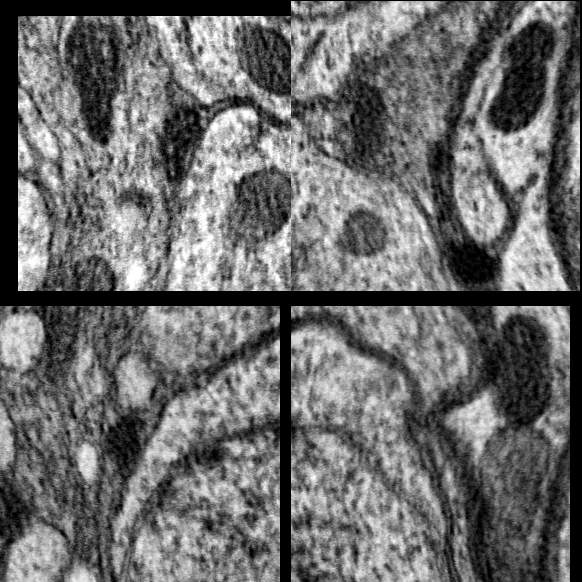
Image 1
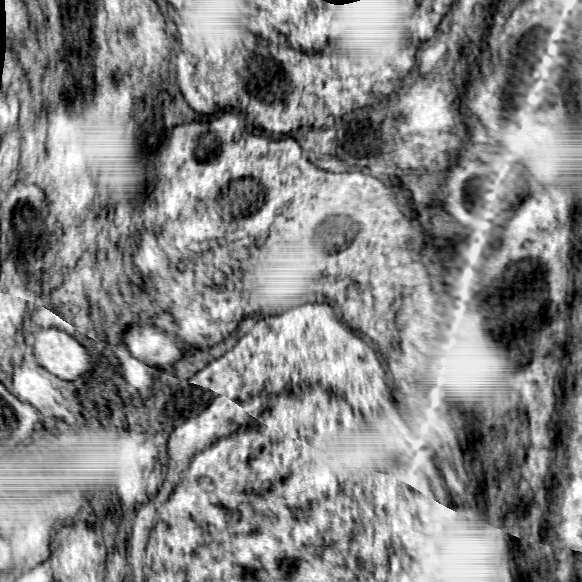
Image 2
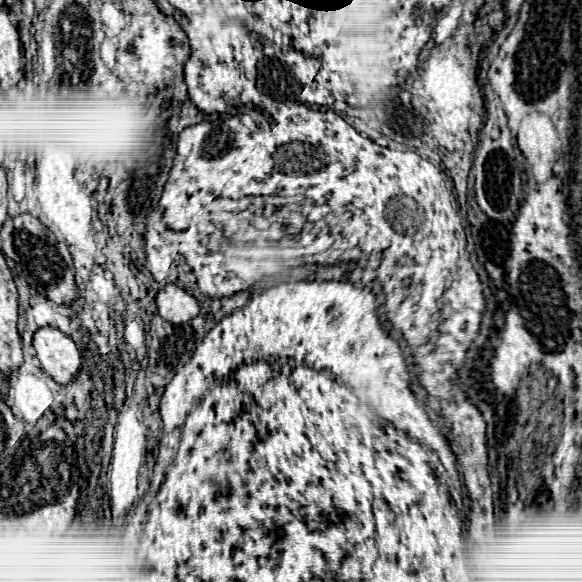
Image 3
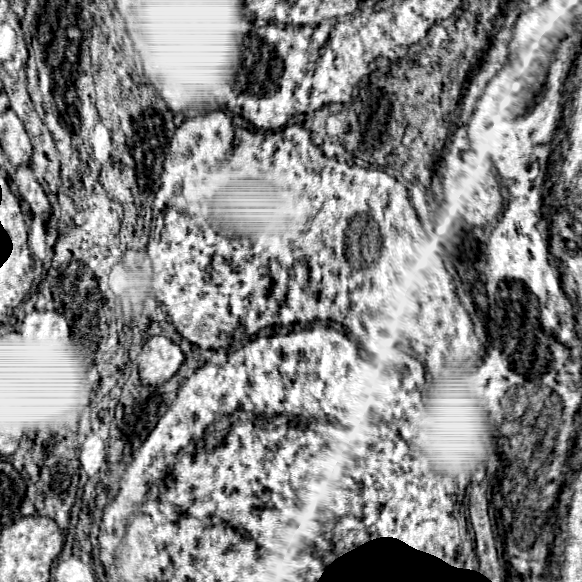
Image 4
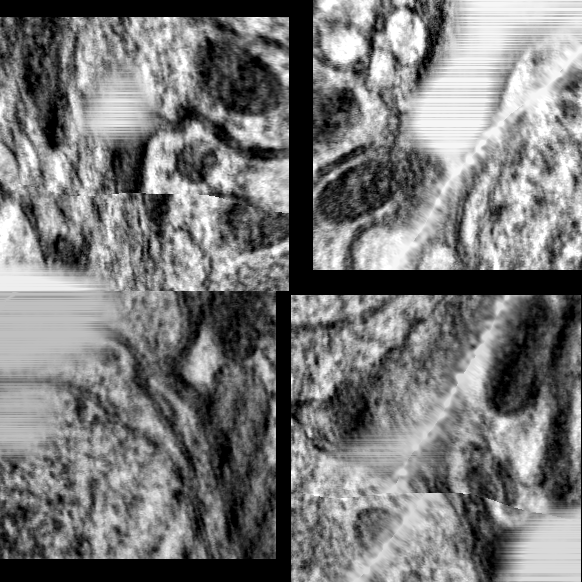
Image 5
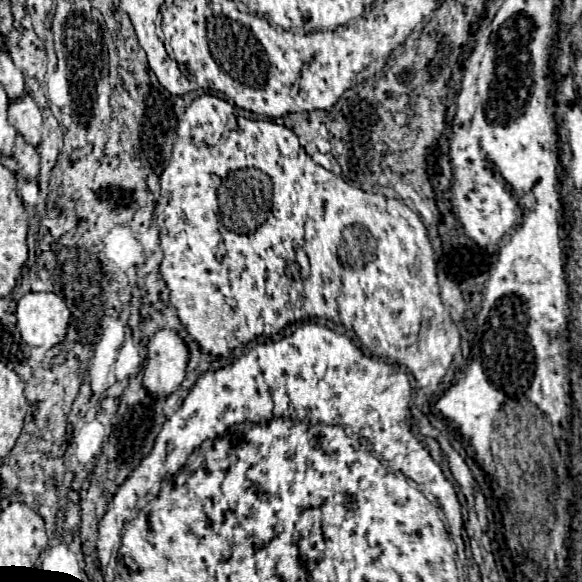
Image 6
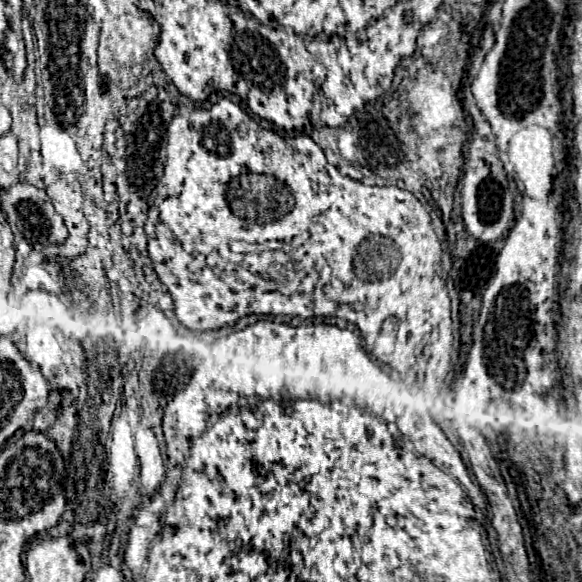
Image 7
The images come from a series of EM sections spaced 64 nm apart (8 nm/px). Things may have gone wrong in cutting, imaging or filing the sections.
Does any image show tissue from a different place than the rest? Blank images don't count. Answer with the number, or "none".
none

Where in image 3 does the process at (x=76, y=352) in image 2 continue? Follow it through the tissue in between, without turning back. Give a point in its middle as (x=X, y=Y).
(x=59, y=355)

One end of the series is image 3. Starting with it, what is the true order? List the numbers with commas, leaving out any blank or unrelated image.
3, 2, 7, 5, 4, 1, 6

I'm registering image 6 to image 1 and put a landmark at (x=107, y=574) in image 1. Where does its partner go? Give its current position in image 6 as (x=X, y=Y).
(x=90, y=562)

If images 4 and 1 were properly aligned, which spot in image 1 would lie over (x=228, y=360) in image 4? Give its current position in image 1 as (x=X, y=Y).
(x=210, y=379)

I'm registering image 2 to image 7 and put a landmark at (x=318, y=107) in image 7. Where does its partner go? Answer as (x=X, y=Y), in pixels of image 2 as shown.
(x=309, y=111)

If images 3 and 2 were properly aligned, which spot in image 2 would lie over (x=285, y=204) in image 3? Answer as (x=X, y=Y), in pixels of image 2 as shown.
(x=236, y=247)

